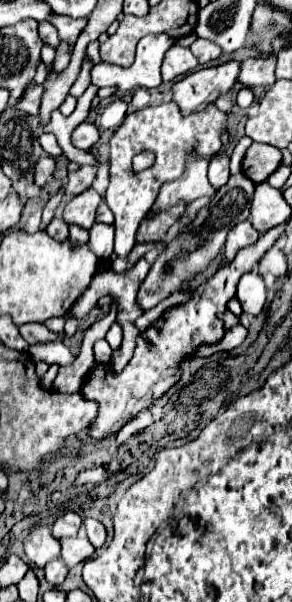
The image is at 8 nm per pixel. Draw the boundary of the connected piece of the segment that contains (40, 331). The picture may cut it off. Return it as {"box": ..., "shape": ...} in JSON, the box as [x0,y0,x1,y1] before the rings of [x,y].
{"box":[18,323,64,345],"shape":[[[28,323],[28,325],[20,325],[18,327],[20,335],[24,337],[26,343],[34,345],[34,343],[42,343],[42,341],[64,341],[64,335],[54,335],[52,331],[48,331],[42,323]]]}

